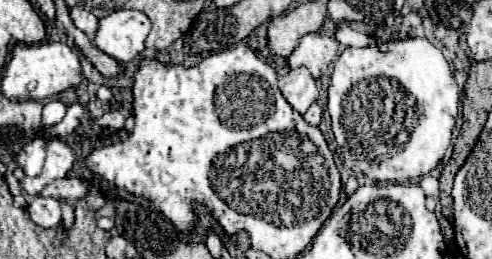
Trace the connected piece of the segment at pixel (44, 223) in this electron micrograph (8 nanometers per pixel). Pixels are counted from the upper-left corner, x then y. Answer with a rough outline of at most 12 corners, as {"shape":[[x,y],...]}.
{"shape":[[34,196],[26,206],[30,218],[42,228],[62,222],[56,198]]}

